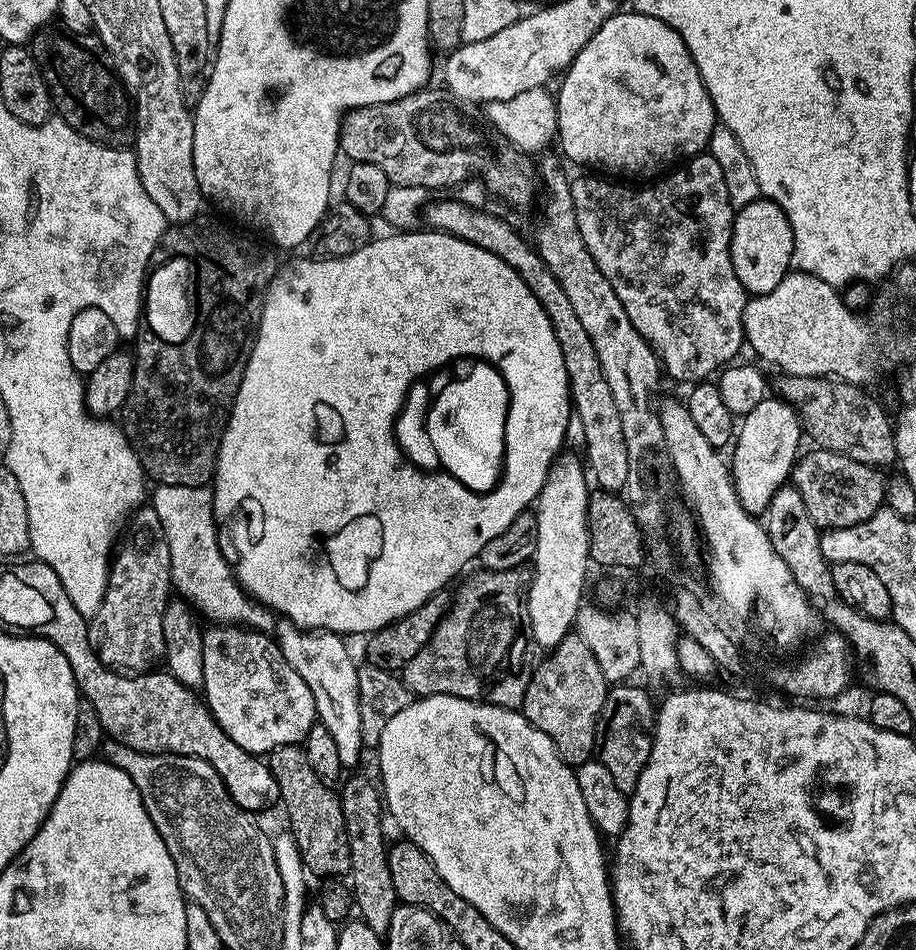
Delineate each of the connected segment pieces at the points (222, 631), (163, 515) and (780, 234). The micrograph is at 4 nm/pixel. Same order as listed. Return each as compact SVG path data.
M228 624L225 628L212 628L204 632L202 646L202 670L204 671L204 687L202 699L211 710L212 716L242 746L242 750L257 754L271 754L280 747L303 745L306 734L310 734L310 726L318 722L316 704L318 698L310 694L310 686L298 678L298 670L286 662L279 644L271 635L263 636L260 632L251 632L248 628L235 628Z
M157 483L155 487L150 492L150 507L154 514L158 514L158 522L162 522L162 534L166 534L166 546L170 546L173 589L192 606L253 607L252 597L237 580L226 552L224 557L224 552L220 549L222 537L216 526L211 487L170 486L162 483Z
M767 198L744 205L733 215L731 260L744 291L752 296L770 293L792 268L794 230L786 214L776 203Z

